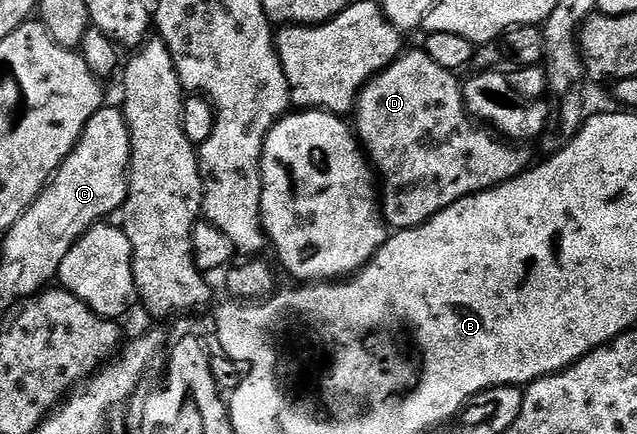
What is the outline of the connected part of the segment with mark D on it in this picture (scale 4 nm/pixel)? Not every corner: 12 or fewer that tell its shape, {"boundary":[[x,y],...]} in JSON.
{"boundary":[[402,51],[357,95],[379,211],[414,228],[528,172],[458,73]]}

